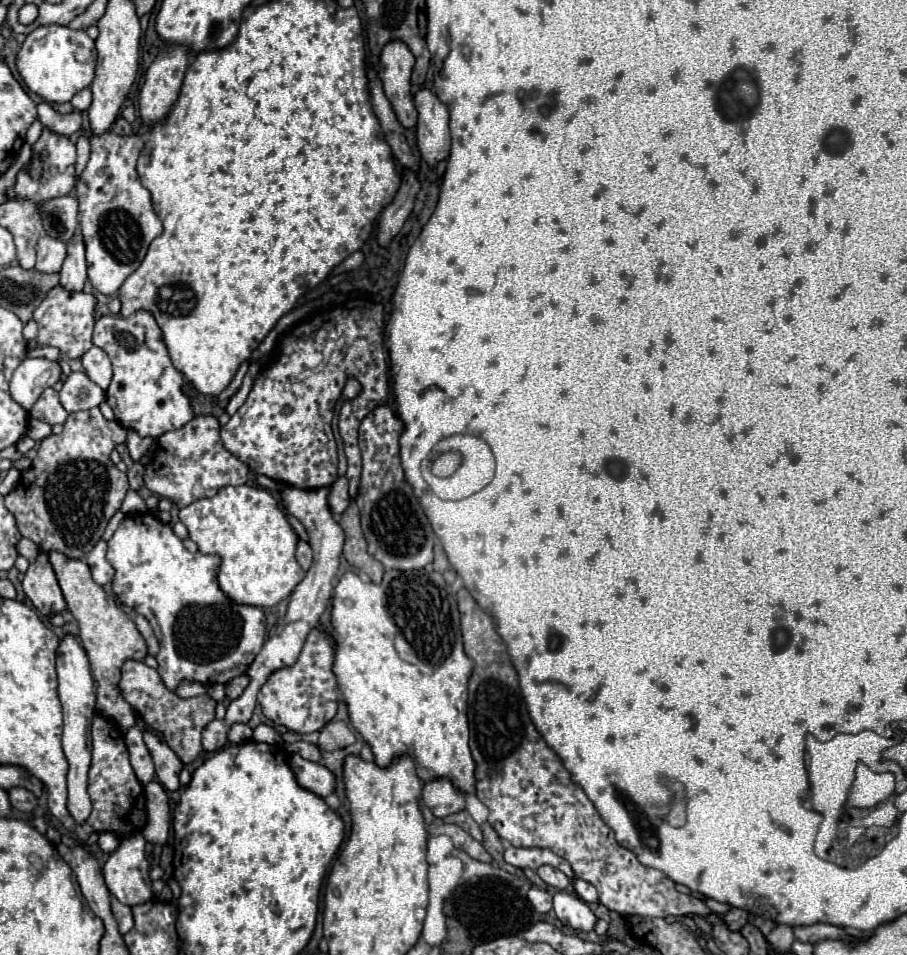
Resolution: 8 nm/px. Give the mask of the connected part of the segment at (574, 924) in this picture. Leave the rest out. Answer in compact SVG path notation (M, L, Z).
M558 891L554 895L554 911L564 925L570 925L576 931L592 931L598 923L598 917L588 903L584 903L578 895L568 895L566 891Z

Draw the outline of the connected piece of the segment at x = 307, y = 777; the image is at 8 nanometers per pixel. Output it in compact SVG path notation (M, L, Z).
M298 753L290 755L290 767L294 775L298 777L298 783L306 787L308 791L328 797L336 789L336 779L330 769L326 769L322 763L314 763L308 759L302 759Z

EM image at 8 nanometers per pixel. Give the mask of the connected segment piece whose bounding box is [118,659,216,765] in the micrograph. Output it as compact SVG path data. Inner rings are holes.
M132 659L122 665L118 689L120 689L122 697L130 703L130 707L140 715L144 725L152 733L162 737L166 741L166 745L178 755L178 759L184 765L188 765L200 757L202 731L210 721L216 719L216 701L210 695L182 699L176 693L166 689L166 685L162 683L156 669L148 667L144 661L132 661Z

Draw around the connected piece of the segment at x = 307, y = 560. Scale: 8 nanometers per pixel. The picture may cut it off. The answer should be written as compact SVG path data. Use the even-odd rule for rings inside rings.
M304 541L298 543L296 559L298 559L298 563L300 563L300 567L302 567L304 571L308 571L308 569L312 567L312 549L310 549L308 543L304 543Z

